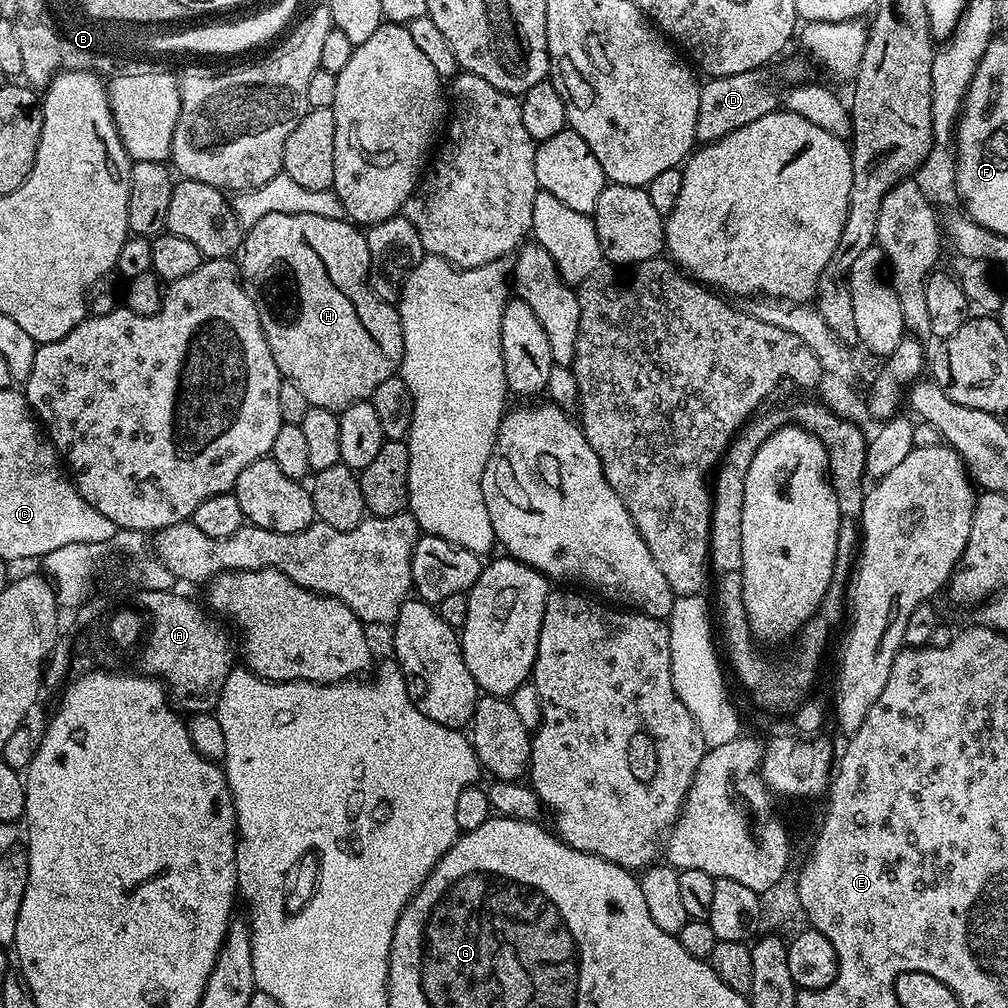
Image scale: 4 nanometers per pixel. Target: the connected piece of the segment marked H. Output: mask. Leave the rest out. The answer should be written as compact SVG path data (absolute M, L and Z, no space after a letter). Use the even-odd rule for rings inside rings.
M266 214L243 233L242 247L238 253L240 284L246 290L250 302L254 302L254 310L258 310L258 322L262 322L262 334L270 346L270 354L278 366L281 377L287 383L298 386L298 390L311 407L325 408L339 414L352 404L369 399L374 394L374 390L378 390L380 383L399 373L400 364L404 361L404 331L400 313L396 304L388 304L380 300L368 287L369 266L370 250L367 235L347 219L335 220L318 214Z

